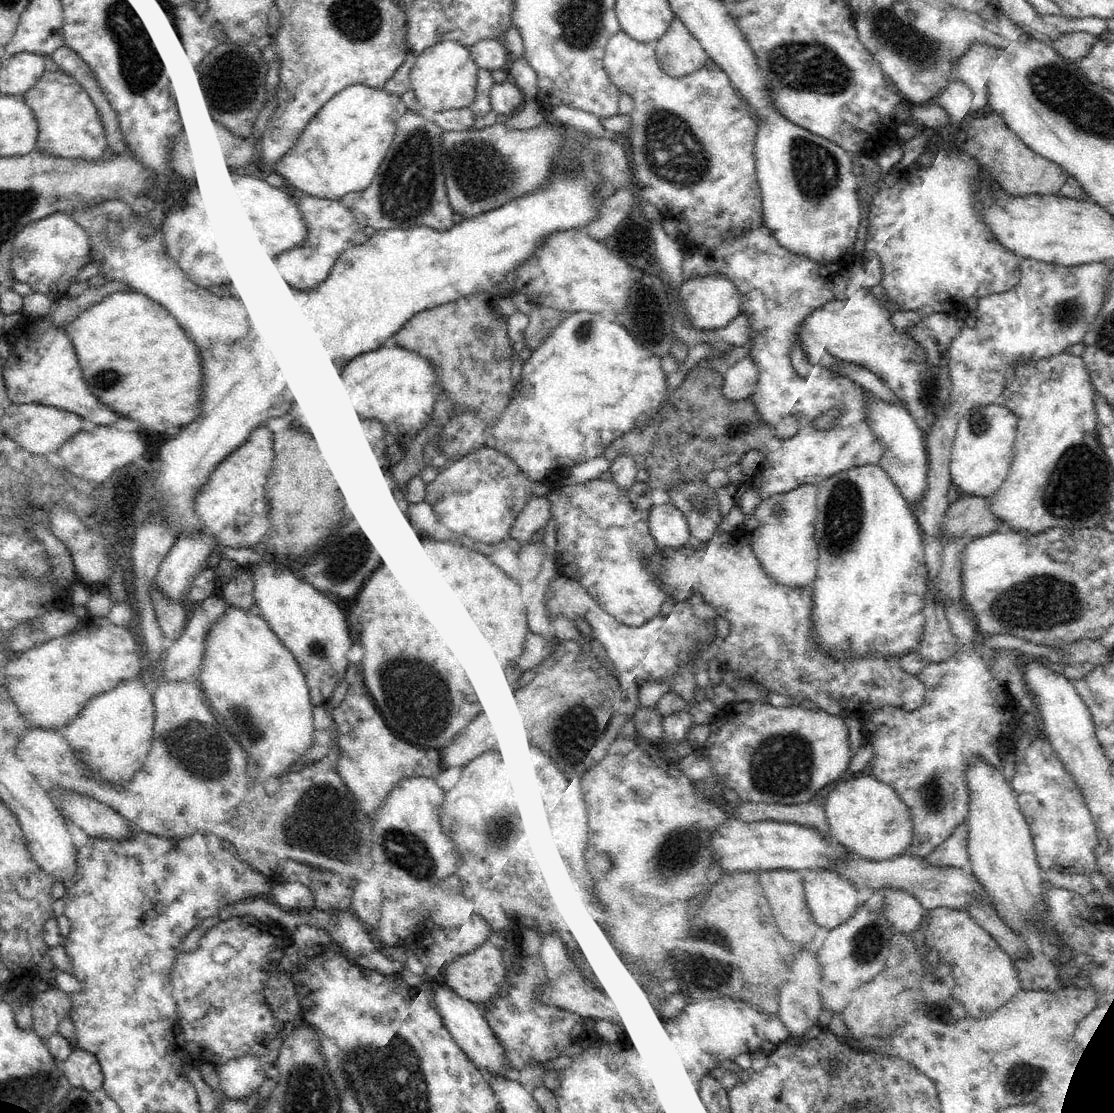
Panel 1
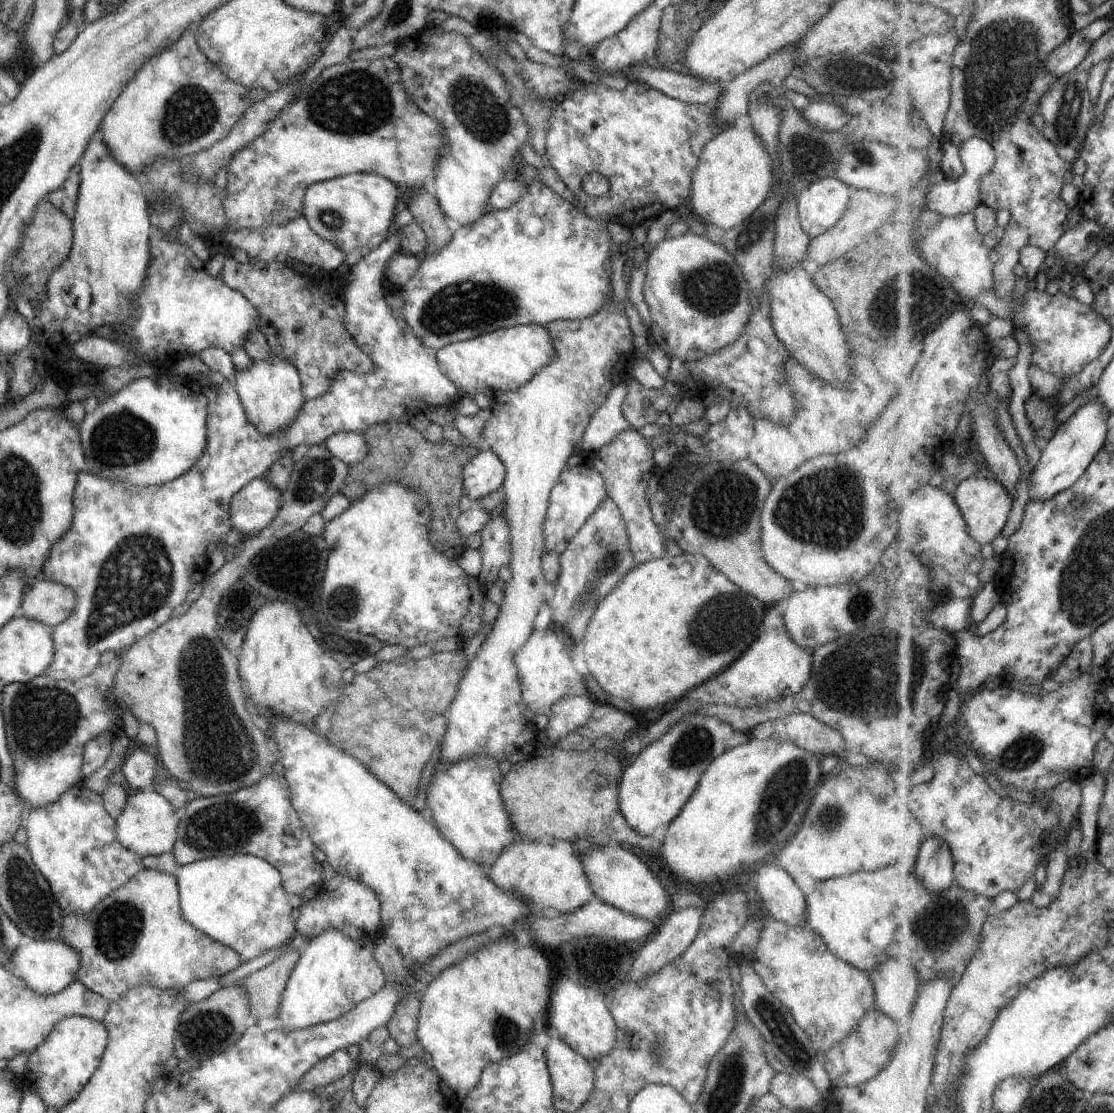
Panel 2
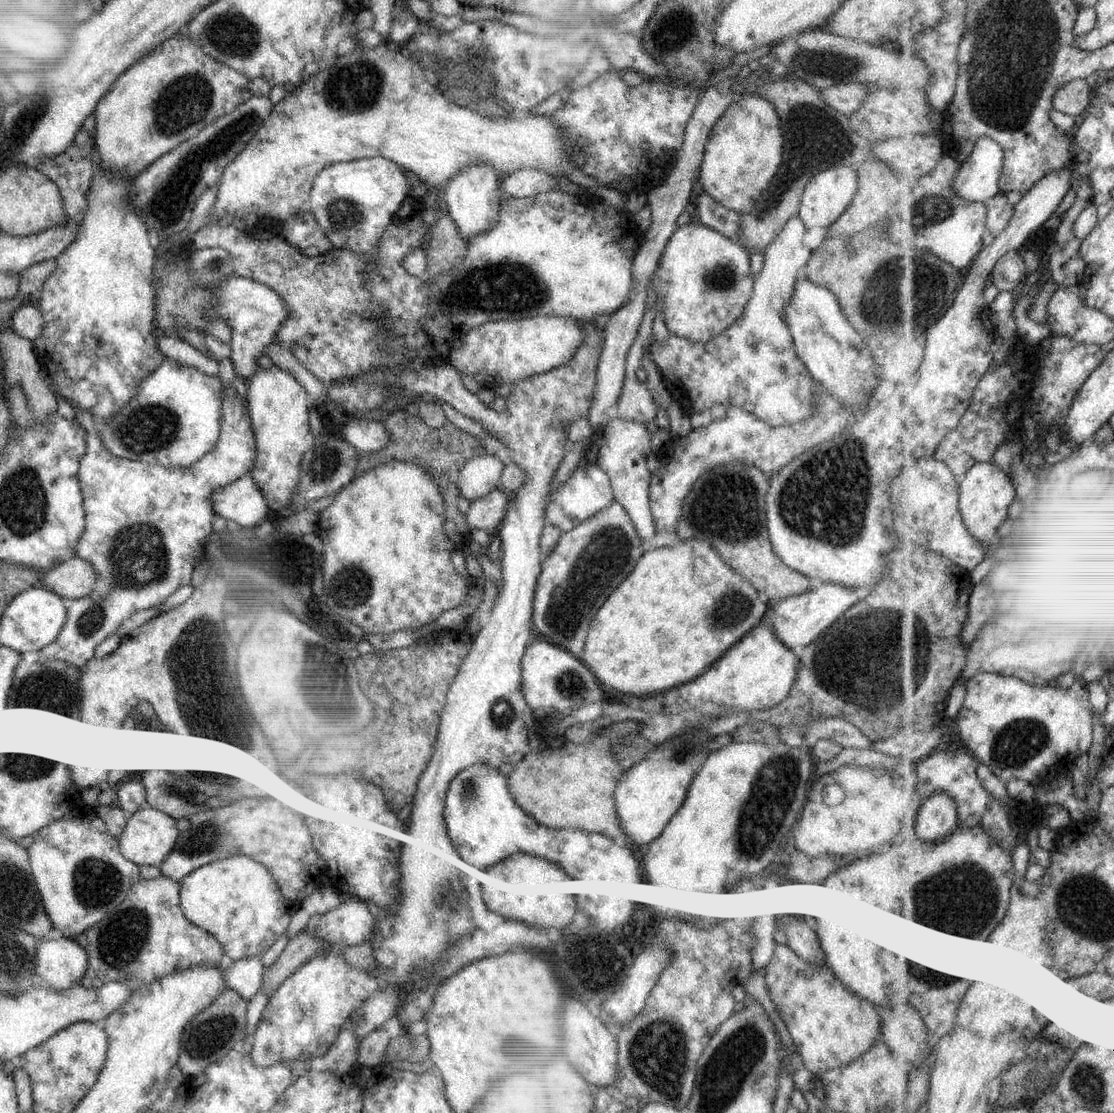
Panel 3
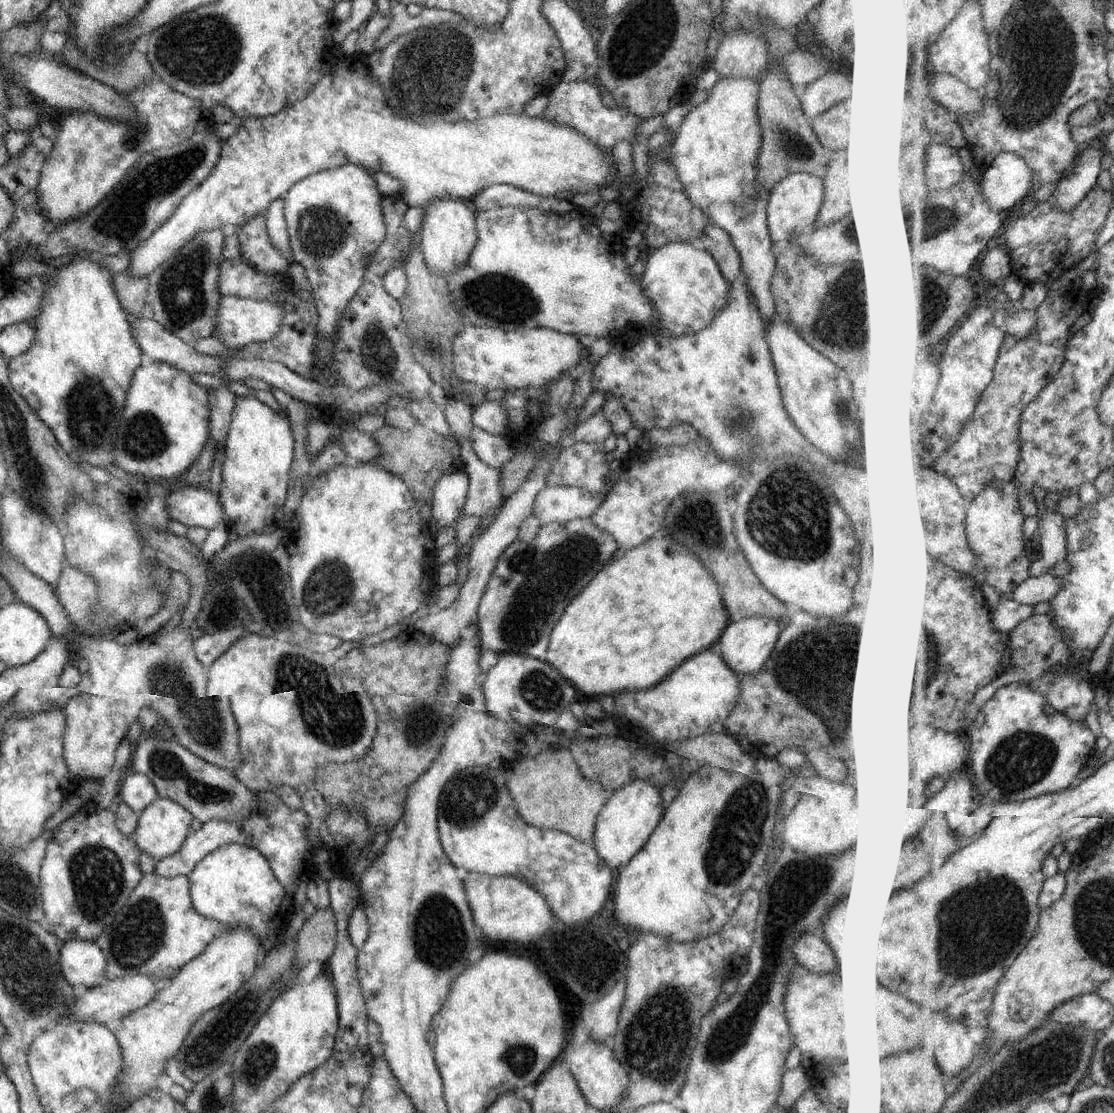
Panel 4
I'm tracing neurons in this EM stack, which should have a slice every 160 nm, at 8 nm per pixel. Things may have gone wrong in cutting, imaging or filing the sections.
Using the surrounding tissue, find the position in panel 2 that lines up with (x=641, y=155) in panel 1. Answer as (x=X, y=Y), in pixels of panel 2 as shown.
(x=151, y=613)

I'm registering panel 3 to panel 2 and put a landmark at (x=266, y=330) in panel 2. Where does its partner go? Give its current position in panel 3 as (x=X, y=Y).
(x=269, y=317)

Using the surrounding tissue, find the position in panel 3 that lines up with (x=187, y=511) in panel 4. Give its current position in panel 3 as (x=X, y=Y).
(x=211, y=501)

